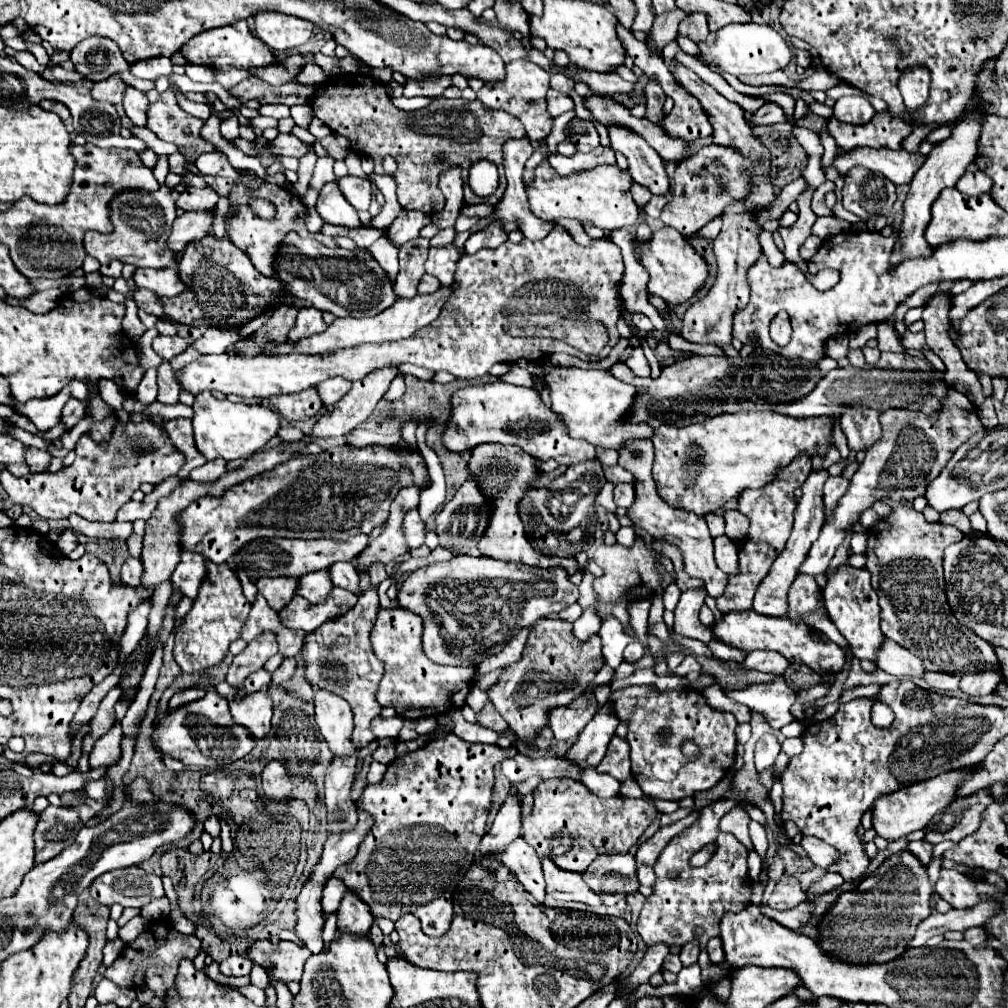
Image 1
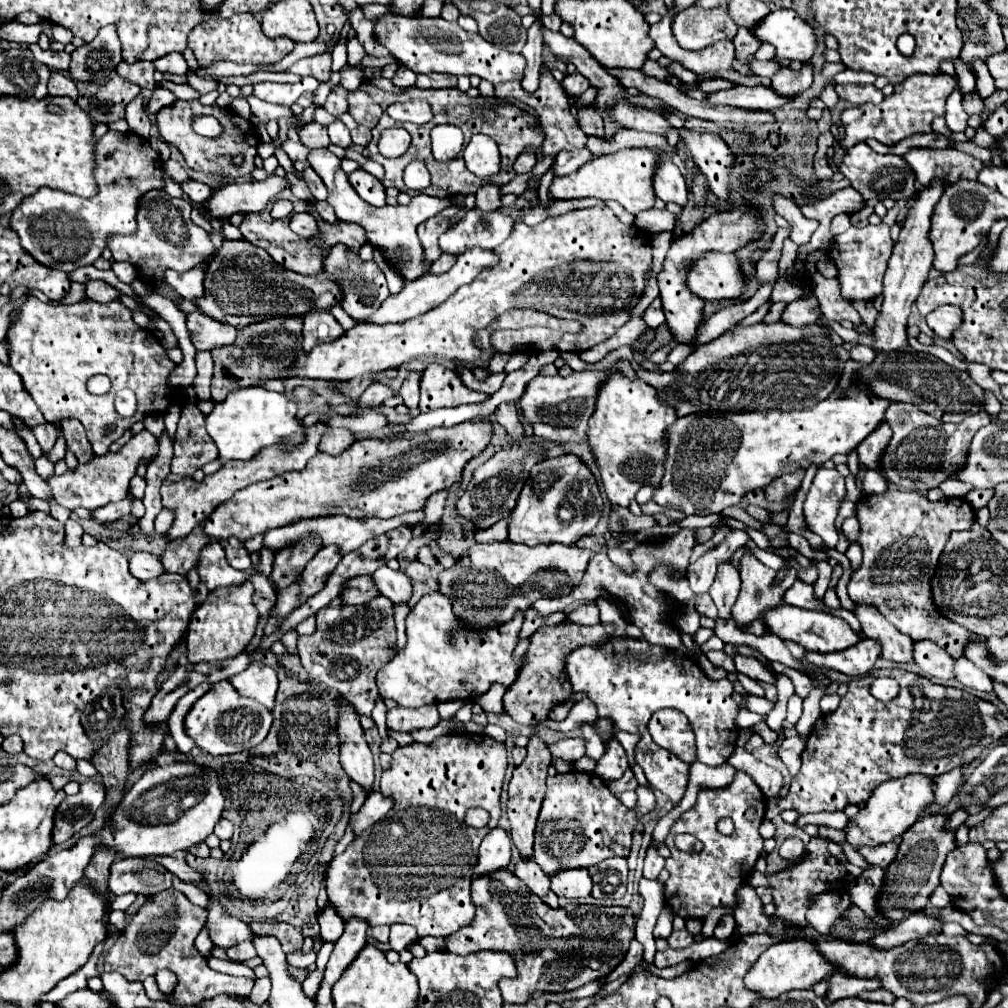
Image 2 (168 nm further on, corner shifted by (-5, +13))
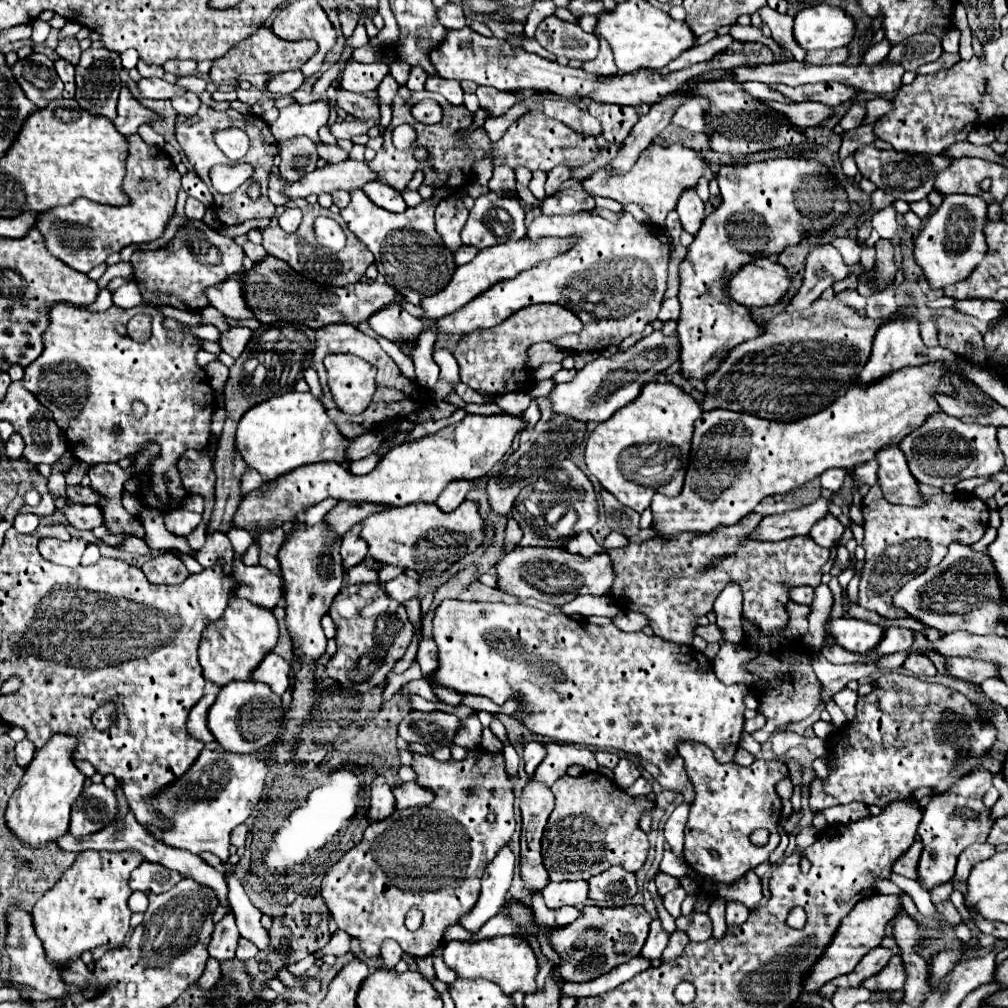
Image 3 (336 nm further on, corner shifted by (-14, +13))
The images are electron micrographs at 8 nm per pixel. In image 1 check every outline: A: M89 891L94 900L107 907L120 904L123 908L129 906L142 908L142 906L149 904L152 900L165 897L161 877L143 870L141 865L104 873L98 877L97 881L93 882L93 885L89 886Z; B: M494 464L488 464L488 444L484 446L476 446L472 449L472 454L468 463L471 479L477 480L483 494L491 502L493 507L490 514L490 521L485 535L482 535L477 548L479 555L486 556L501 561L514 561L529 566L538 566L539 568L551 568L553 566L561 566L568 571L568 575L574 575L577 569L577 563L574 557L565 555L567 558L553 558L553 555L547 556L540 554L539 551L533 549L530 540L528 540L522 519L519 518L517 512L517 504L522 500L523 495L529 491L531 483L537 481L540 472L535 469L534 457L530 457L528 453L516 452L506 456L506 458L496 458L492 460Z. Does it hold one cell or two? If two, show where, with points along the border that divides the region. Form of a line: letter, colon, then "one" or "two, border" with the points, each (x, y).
A: one
B: one

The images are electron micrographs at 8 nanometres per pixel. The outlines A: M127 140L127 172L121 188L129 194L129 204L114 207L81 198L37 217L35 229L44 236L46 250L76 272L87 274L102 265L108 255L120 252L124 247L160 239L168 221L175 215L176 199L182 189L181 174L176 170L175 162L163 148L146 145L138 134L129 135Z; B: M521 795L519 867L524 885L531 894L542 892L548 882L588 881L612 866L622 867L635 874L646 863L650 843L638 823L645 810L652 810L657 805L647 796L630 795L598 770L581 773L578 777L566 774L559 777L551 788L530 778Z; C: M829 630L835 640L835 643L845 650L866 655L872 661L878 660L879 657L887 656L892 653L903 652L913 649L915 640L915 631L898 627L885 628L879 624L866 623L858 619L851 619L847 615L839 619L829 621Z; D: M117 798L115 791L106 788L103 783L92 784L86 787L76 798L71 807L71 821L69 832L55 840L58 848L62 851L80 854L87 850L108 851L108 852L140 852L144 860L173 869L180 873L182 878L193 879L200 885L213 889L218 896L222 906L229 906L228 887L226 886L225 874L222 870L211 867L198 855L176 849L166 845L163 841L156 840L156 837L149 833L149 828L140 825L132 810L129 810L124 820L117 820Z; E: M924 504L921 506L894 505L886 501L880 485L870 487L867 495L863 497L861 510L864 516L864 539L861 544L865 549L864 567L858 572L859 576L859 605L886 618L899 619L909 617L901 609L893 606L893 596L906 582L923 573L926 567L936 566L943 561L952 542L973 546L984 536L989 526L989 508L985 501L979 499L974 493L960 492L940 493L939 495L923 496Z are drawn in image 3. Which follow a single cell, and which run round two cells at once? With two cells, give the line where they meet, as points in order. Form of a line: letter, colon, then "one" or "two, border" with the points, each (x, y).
A: one
B: two, border (551, 788), (554, 805), (540, 839), (541, 859), (549, 881)
C: two, border (885, 628), (879, 643), (872, 652), (866, 655)
D: two, border (116, 820), (114, 819), (101, 829), (86, 835), (74, 836), (69, 833)
E: one

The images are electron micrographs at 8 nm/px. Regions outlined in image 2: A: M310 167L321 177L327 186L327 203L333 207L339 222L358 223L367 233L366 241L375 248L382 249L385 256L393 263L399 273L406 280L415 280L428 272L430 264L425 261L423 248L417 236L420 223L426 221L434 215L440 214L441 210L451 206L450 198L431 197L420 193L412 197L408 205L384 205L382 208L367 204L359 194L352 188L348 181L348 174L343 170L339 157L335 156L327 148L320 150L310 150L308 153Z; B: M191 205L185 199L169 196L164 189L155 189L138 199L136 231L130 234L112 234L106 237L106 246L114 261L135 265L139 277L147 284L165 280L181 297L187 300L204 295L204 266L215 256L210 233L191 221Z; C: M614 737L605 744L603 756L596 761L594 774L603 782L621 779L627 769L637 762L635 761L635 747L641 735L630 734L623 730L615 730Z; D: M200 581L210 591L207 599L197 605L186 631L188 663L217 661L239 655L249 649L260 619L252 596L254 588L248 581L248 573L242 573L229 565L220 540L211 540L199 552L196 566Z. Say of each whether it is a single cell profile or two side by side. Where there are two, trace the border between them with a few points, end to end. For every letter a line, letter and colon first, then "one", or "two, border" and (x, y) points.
A: one
B: two, border (202, 265), (195, 265), (184, 271), (168, 268), (162, 274), (164, 279)
C: two, border (614, 736), (624, 750), (626, 760), (630, 766)
D: two, border (247, 581), (229, 586), (221, 586), (210, 592)

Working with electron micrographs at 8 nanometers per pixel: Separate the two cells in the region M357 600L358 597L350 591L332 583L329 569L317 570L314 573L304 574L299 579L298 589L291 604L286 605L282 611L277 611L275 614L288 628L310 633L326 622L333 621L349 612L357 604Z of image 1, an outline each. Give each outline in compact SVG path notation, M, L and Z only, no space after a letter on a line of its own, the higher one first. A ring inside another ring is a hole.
M329 569L317 570L314 573L304 574L299 579L296 594L298 597L308 600L311 604L318 604L330 595L334 585Z
M334 585L330 595L318 604L311 604L296 594L291 604L275 614L288 628L310 633L326 622L333 621L349 612L357 604L357 600L358 597L350 591Z

